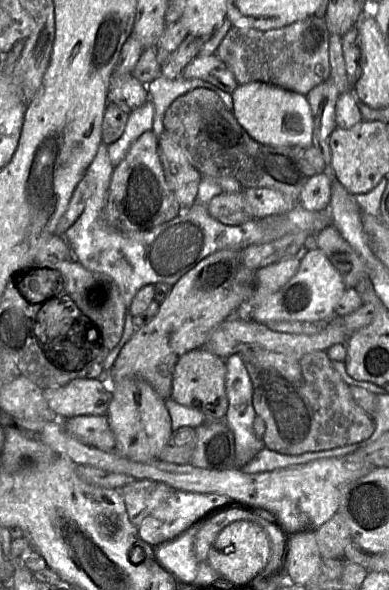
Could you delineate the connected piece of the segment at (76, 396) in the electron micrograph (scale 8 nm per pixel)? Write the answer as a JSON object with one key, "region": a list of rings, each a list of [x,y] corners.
{"region":[[[76,378],[62,387],[45,388],[45,398],[59,419],[106,415],[113,393],[106,378]]]}

